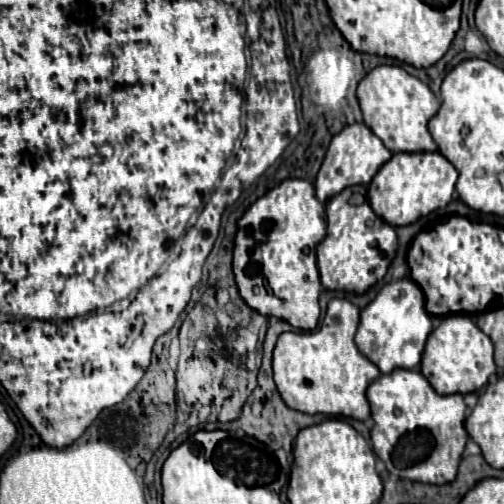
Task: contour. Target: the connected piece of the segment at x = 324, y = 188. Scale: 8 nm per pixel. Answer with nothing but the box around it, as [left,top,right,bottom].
[315,124,391,202]

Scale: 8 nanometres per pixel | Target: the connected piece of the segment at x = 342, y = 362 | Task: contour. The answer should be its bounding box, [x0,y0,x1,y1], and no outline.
[273,298,381,420]

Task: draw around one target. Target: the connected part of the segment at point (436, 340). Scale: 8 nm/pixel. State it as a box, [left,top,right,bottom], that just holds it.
[421,314,495,394]

